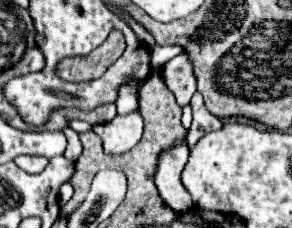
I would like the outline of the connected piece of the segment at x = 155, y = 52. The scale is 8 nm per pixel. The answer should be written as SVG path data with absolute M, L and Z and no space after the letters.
M170 44L170 46L154 46L152 48L152 68L158 70L162 68L168 60L172 60L174 56L182 54L184 48L180 48L178 44Z

